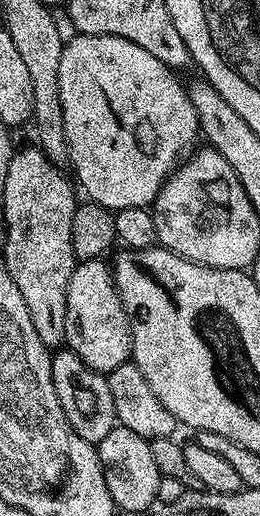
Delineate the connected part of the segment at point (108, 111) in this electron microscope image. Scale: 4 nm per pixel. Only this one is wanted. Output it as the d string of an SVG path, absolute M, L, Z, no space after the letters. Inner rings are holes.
M76 34L75 39L68 38L63 45L61 53L61 69L59 70L59 84L61 85L61 113L65 117L65 137L67 138L67 154L69 167L75 170L73 179L81 188L88 200L92 203L100 203L110 211L117 212L121 209L133 209L134 207L150 208L155 202L157 193L162 189L163 182L168 179L177 164L196 146L195 138L201 135L197 109L193 109L193 101L189 101L187 88L181 82L180 76L170 67L157 61L149 49L141 49L141 45L133 45L133 41L125 41L116 35L81 35Z

